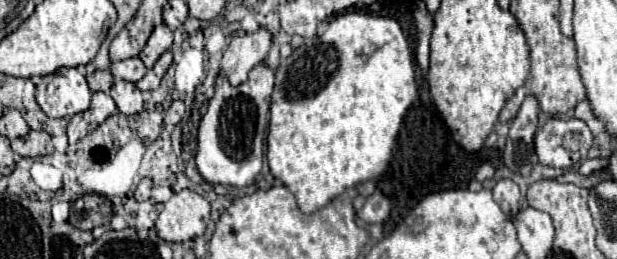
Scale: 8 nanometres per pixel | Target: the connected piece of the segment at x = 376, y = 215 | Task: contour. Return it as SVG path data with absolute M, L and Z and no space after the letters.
M372 194L366 198L366 204L358 210L358 218L366 224L384 222L390 216L390 202L384 194Z

